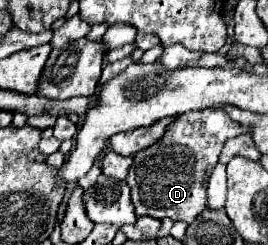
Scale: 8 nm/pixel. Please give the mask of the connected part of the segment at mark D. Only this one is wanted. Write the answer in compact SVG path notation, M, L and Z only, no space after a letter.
M202 109L180 115L158 145L152 145L132 157L134 167L130 169L126 183L132 189L132 205L138 217L170 217L174 221L192 223L196 215L208 207L206 181L218 163L222 145L226 139L242 133L248 133L248 129L234 123L224 109Z

